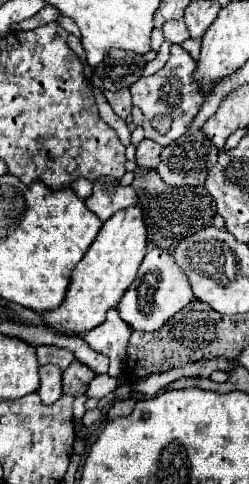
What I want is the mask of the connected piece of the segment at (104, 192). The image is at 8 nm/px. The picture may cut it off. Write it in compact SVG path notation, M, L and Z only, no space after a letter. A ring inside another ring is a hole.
M104 179L104 183L94 183L94 193L86 201L88 209L96 213L102 221L110 219L116 211L134 207L138 203L136 191L132 187L122 187L116 179Z

